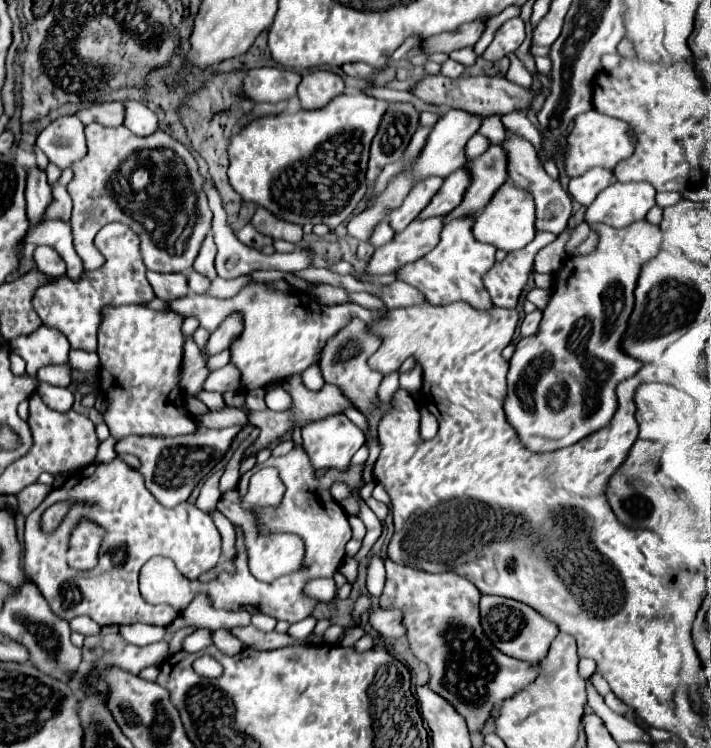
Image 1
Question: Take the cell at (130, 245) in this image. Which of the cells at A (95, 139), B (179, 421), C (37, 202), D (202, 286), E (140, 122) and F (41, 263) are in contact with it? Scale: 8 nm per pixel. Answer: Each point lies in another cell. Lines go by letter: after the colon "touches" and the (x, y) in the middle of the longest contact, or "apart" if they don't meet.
A: touches (100, 252)
B: touches (101, 317)
C: apart
D: apart
E: apart
F: touches (57, 275)

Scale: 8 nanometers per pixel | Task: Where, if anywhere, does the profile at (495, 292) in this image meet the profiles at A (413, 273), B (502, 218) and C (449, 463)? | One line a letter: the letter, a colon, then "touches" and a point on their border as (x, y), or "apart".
A: touches (485, 287)
B: touches (524, 246)
C: touches (503, 307)

